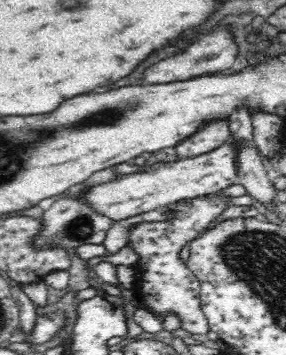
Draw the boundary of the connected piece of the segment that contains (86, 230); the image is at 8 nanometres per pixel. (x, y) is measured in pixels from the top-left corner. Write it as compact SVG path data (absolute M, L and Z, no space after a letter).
M80 184L80 188L75 193L65 194L52 203L52 206L44 211L40 219L43 224L40 238L36 241L40 247L58 245L59 247L79 247L87 243L103 243L107 229L111 229L114 220L105 217L92 209L84 195L93 187L91 184Z

